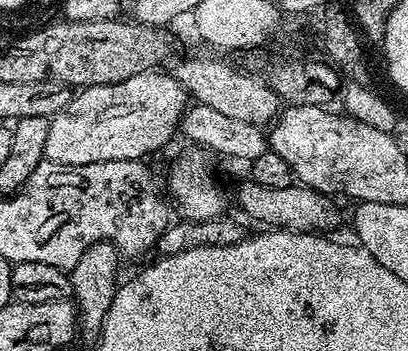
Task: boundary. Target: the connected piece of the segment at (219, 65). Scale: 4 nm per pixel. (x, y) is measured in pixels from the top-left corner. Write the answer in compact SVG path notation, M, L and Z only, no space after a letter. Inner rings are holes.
M194 55L191 59L184 60L178 68L173 68L172 74L197 102L203 103L208 109L217 109L227 117L248 121L257 127L273 124L279 118L280 100L276 92L264 89L261 78L258 80L256 76L249 75L214 55Z

